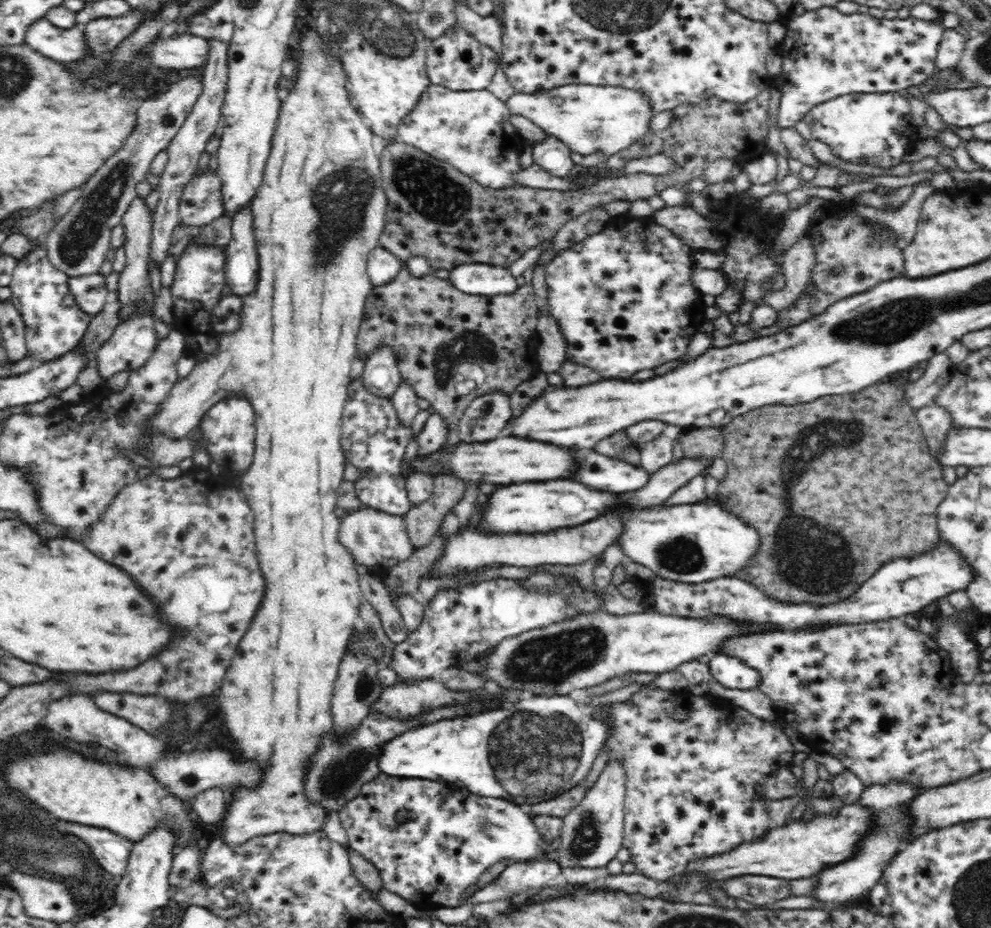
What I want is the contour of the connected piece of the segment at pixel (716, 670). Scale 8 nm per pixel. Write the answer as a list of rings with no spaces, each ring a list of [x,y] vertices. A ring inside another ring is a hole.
[[[721,652],[712,655],[708,665],[713,680],[718,681],[720,685],[724,685],[726,688],[738,690],[758,689],[760,673],[736,657]]]

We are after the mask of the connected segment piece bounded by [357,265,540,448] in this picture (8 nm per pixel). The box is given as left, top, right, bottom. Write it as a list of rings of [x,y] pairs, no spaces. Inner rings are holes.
[[[404,265],[392,282],[384,286],[372,286],[366,299],[364,317],[357,336],[357,354],[366,359],[378,346],[382,344],[390,346],[398,361],[401,381],[412,388],[419,398],[427,400],[435,413],[447,422],[450,434],[442,447],[454,448],[456,444],[461,444],[457,435],[459,433],[458,422],[470,402],[487,393],[506,393],[511,396],[520,384],[540,371],[539,359],[536,356],[540,344],[540,339],[537,337],[538,314],[536,295],[532,286],[518,287],[512,294],[494,296],[464,294],[449,279],[440,279],[433,272],[416,278]],[[464,362],[474,362],[482,366],[484,372],[506,370],[514,374],[486,374],[484,388],[476,388],[472,392],[464,390],[464,394],[460,394],[456,390],[456,378],[462,376],[458,372],[458,366]]]

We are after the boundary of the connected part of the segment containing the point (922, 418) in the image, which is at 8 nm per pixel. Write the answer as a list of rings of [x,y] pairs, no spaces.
[[[934,404],[924,409],[920,408],[915,415],[928,442],[929,453],[938,461],[940,456],[938,451],[941,445],[944,445],[948,432],[953,428],[950,413]]]

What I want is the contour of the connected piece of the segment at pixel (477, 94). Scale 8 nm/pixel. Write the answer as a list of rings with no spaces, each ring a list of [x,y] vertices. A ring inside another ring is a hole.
[[[431,84],[410,114],[401,120],[396,139],[451,164],[482,186],[506,188],[518,184],[512,176],[524,170],[520,165],[520,152],[527,146],[508,121],[510,115],[507,104],[487,88],[456,92]]]

